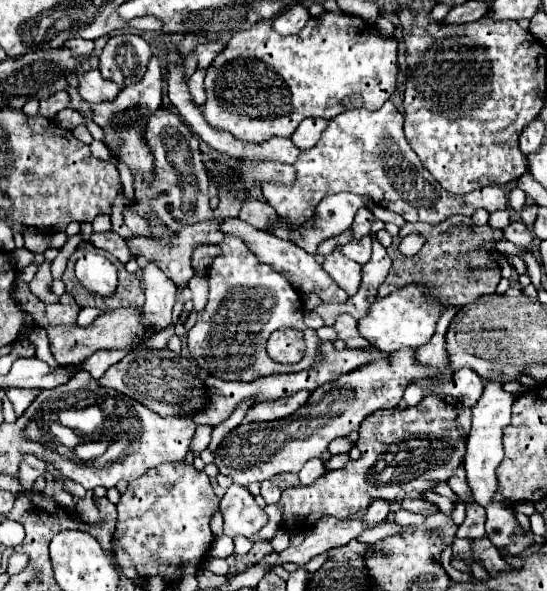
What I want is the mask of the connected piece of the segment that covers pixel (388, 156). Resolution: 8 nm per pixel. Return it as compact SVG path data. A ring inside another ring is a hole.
M390 101L384 103L384 107L378 111L358 107L340 113L338 117L328 121L318 145L310 151L300 153L298 161L294 163L296 179L290 185L262 183L266 201L278 211L280 217L286 217L292 225L304 225L326 195L340 191L366 195L376 205L382 205L384 199L384 209L402 215L408 223L424 221L428 225L438 225L452 215L470 217L480 207L488 209L490 213L506 209L506 195L498 185L482 187L466 195L452 195L442 189L408 145L402 123L402 113Z

